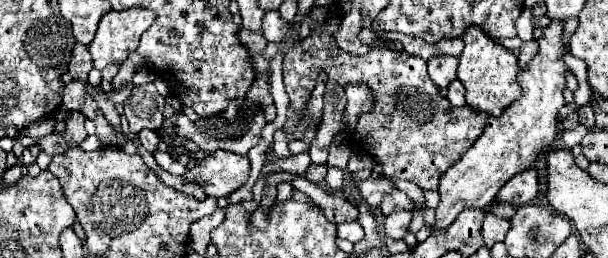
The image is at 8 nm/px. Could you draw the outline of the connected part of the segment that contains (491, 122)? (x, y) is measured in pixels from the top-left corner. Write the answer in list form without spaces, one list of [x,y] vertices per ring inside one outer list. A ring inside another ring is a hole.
[[[553,19],[551,25],[543,29],[543,37],[539,39],[539,53],[529,63],[529,69],[519,75],[519,85],[521,85],[523,93],[507,109],[503,109],[503,113],[499,117],[489,117],[487,125],[483,129],[483,135],[471,145],[471,149],[455,165],[449,167],[447,173],[441,175],[441,181],[439,181],[441,201],[435,209],[435,215],[437,215],[435,227],[437,229],[447,229],[463,209],[485,209],[497,197],[497,191],[513,175],[529,169],[533,165],[533,161],[539,157],[539,153],[551,147],[551,143],[557,135],[557,111],[565,105],[563,89],[565,89],[567,65],[561,61],[561,57],[567,51],[567,45],[563,45],[563,41],[561,41],[561,29],[563,29],[563,23],[559,19]]]

